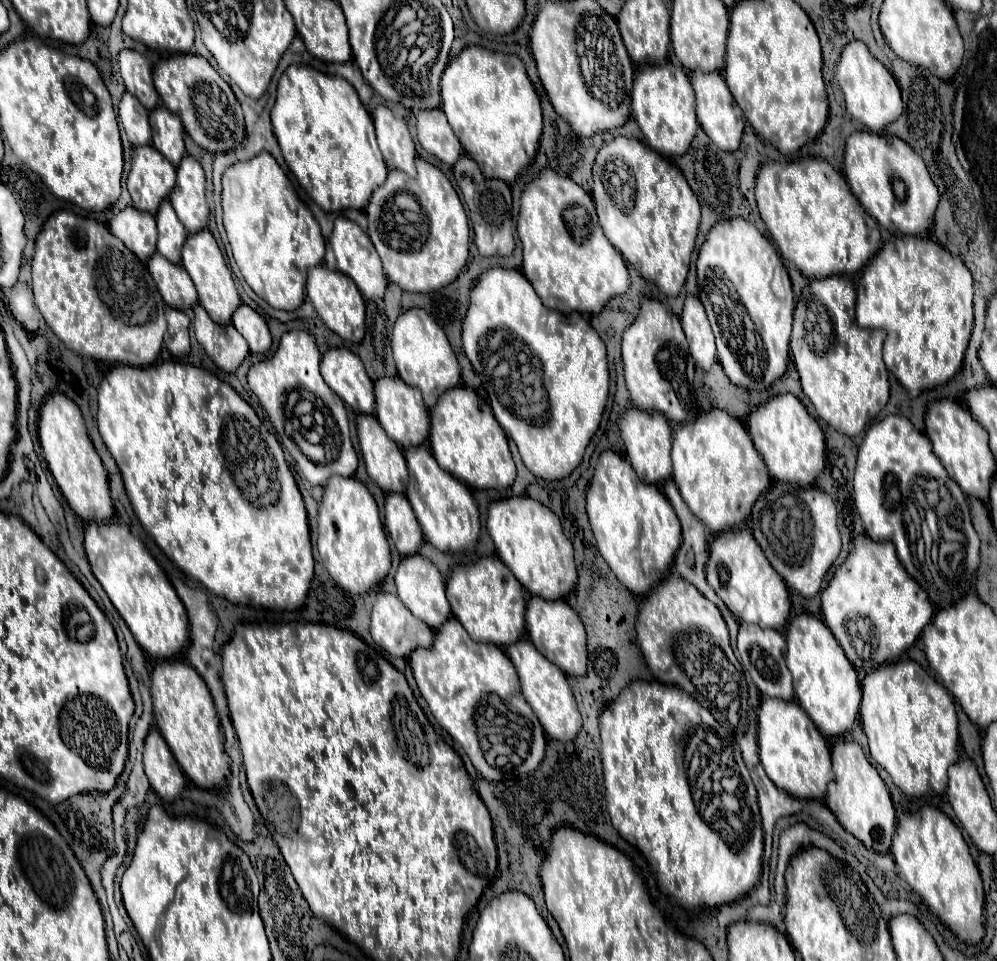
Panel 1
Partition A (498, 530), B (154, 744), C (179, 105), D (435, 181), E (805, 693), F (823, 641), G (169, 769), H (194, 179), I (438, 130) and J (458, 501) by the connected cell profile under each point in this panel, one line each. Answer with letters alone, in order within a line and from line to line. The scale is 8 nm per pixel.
A
B G
C
D
E F
H
I
J

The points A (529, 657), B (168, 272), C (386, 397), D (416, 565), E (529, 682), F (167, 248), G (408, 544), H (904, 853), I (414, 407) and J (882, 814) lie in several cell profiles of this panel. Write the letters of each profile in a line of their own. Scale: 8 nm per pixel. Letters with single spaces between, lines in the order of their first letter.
A E
B
C I
D
F
G
H
J

